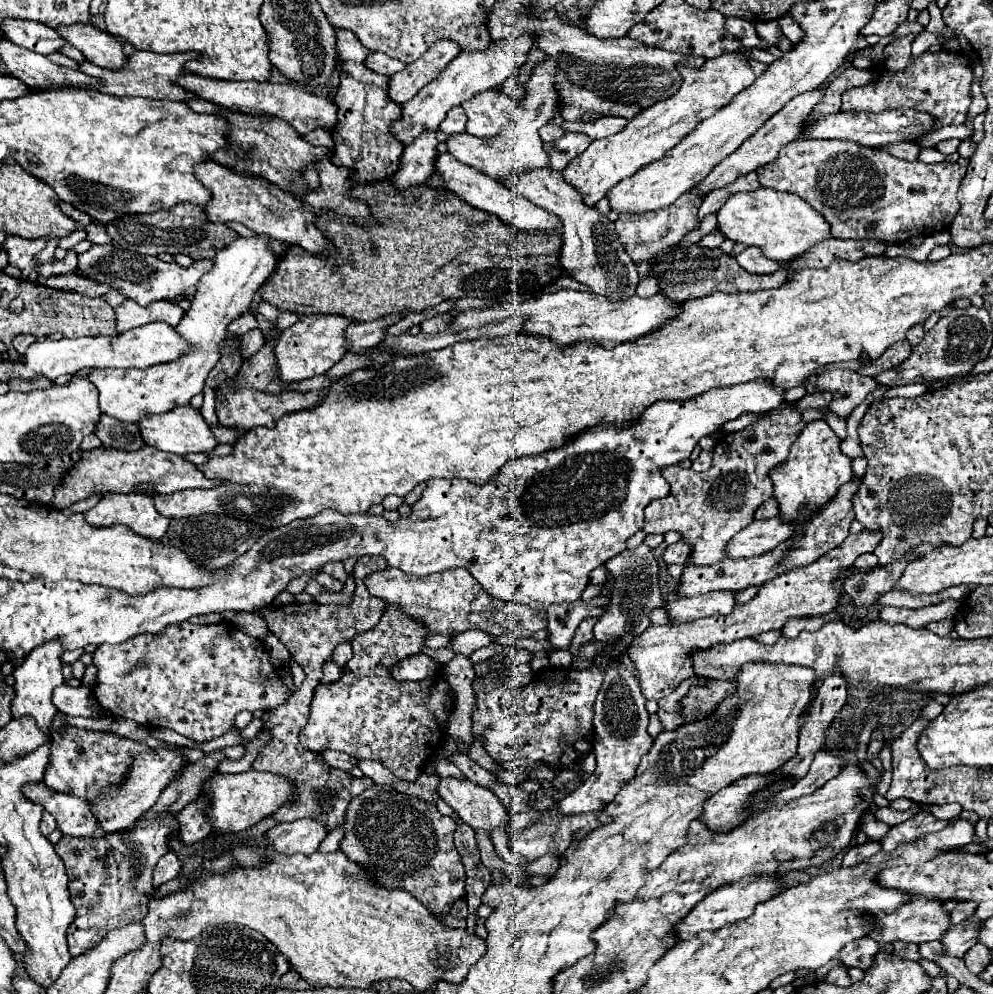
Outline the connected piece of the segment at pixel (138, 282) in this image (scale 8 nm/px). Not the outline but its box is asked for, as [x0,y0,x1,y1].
[77,246,213,306]

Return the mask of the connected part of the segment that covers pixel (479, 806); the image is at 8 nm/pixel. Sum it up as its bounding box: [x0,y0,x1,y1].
[437,778,509,832]

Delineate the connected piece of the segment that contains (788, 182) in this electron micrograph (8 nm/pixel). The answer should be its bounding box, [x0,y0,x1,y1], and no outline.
[757,140,965,244]

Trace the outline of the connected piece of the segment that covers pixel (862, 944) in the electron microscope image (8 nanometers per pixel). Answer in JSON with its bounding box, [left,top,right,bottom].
[841,936,879,970]

